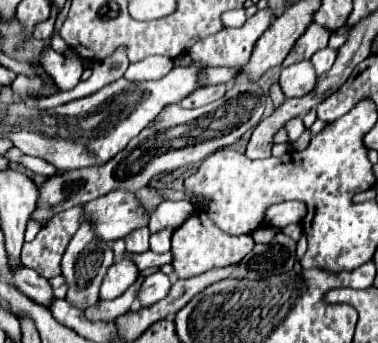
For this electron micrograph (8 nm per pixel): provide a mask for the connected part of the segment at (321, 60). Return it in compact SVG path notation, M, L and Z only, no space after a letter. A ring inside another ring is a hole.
M325 47L325 49L317 51L317 53L311 57L311 63L313 63L317 75L327 73L327 71L331 69L331 65L335 63L335 57L337 57L337 51L331 49L331 47Z

